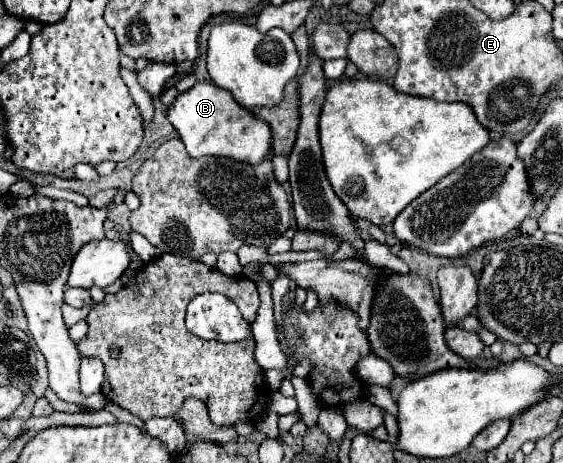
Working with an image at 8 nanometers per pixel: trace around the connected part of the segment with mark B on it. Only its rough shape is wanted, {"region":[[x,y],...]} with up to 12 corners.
{"region":[[196,82],[166,116],[192,158],[258,164],[270,126]]}

